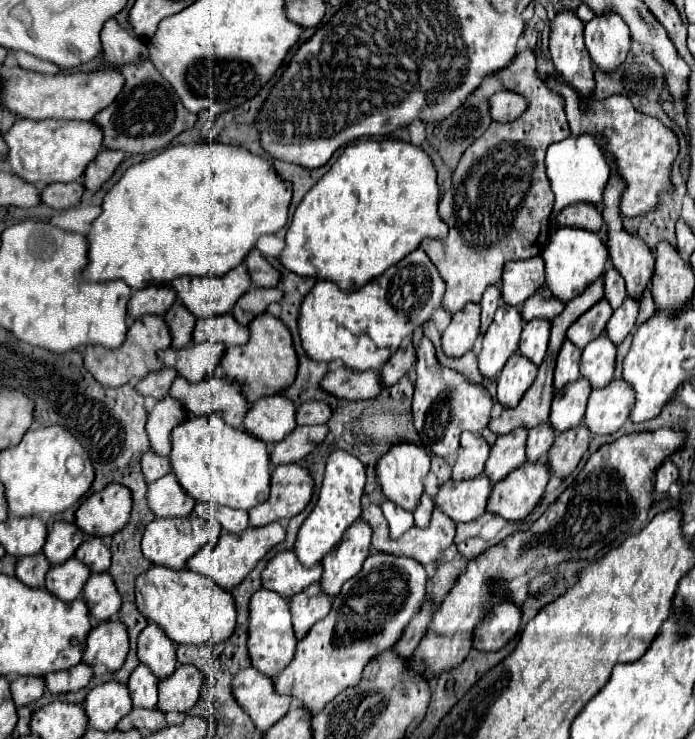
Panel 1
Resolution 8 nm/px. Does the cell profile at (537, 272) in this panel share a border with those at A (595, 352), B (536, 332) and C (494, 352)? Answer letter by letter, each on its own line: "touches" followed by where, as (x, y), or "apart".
A: apart
B: apart
C: touches (510, 305)

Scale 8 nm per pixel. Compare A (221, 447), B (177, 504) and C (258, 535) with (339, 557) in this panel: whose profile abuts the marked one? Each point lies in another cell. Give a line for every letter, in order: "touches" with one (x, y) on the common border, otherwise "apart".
A: apart
B: apart
C: apart

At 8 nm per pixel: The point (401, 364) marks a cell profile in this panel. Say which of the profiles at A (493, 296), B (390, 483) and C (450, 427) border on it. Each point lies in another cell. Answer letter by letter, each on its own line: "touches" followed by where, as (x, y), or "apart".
A: apart
B: apart
C: touches (415, 356)

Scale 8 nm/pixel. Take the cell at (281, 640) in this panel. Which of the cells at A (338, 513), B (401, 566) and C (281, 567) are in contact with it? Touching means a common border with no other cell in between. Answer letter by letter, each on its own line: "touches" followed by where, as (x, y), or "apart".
A: apart
B: touches (291, 661)
C: touches (277, 592)

